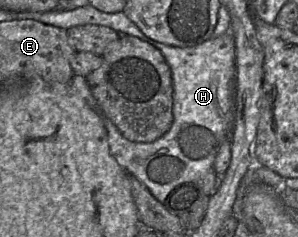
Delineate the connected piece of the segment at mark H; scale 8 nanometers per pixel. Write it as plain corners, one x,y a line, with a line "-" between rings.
231,29
219,37
192,47
174,47
153,40
171,69
173,83
173,123
171,128
153,142
133,142
126,139
106,116
101,116
107,130
111,154
127,173
137,178
158,200
164,204
169,193
181,184
197,182
209,171
214,170
214,160
225,139
230,139
235,119
235,70
236,48

